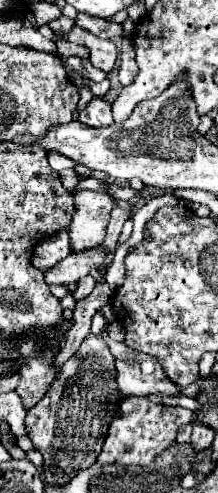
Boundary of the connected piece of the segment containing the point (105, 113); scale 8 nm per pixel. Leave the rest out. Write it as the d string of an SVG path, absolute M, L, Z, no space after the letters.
M93 96L91 102L79 110L79 116L77 116L79 122L91 126L91 128L99 128L99 126L109 126L113 124L113 118L111 118L111 104L105 100L105 98L99 98L99 96Z

